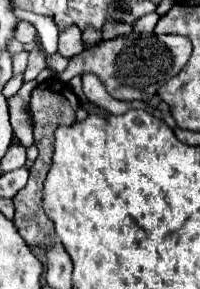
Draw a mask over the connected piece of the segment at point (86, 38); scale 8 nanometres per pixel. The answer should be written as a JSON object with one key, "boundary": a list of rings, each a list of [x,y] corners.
{"boundary":[[[88,27],[82,33],[82,39],[85,48],[92,48],[95,46],[95,42],[101,42],[101,40],[103,40],[103,38],[101,38],[101,32],[92,27]]]}

